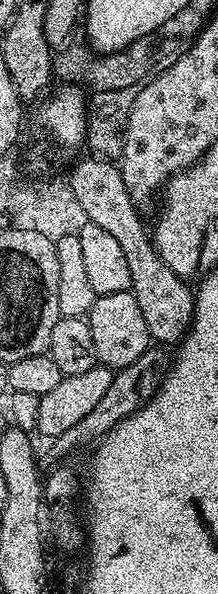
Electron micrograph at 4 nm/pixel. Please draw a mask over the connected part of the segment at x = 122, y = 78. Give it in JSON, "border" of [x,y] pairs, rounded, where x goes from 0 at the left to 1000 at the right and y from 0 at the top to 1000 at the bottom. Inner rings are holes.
{"border":[[[358,44],[303,77],[266,82],[239,93],[239,118],[248,130],[289,141],[376,141],[445,153],[564,153],[619,146],[647,135],[693,125],[743,125],[766,113],[803,108],[844,93],[830,84],[839,67],[812,61],[734,62],[683,59],[619,67],[578,82],[463,96],[427,94],[422,79],[385,45]],[[417,94],[427,99],[417,99]]]}

